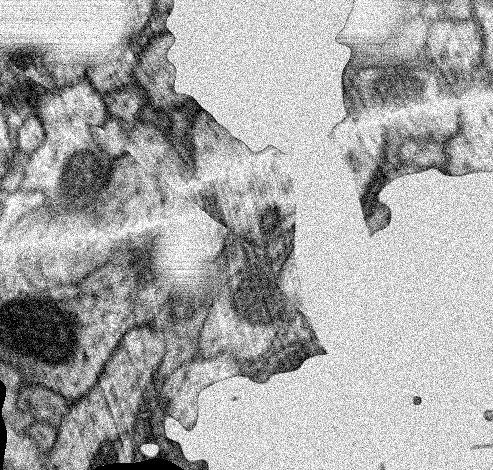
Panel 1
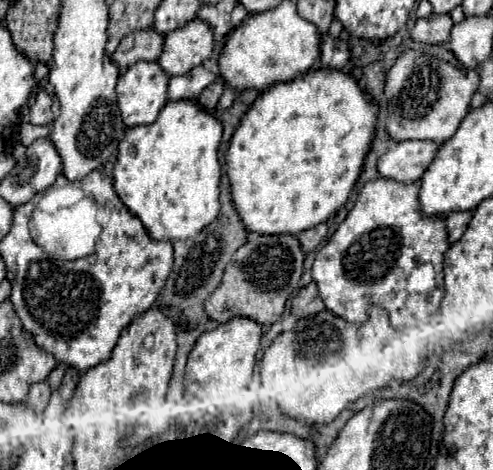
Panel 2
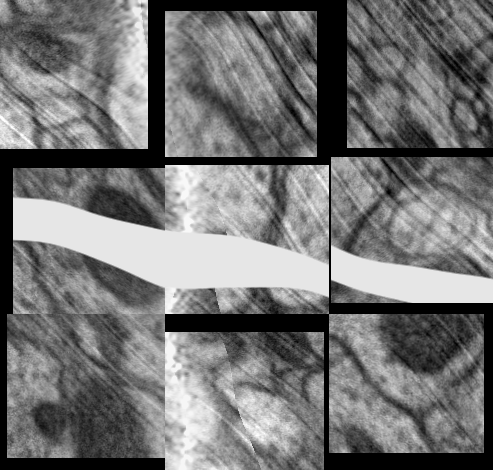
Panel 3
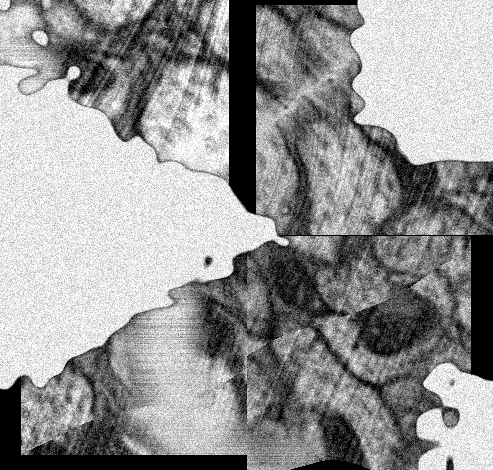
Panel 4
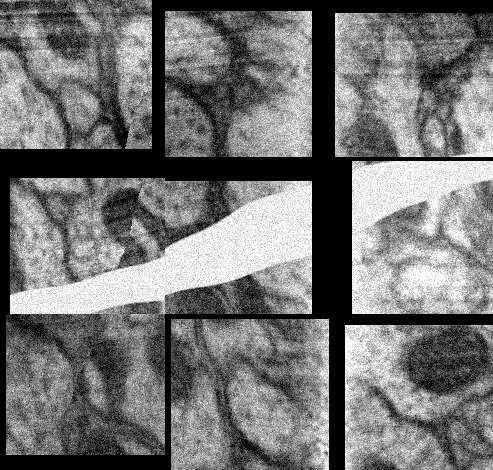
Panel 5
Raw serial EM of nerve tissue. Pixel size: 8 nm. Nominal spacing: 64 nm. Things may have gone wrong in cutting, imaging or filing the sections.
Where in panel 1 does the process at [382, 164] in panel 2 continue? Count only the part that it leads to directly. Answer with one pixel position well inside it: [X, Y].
[430, 156]

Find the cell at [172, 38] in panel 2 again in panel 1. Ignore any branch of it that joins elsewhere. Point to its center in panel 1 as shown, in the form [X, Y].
[113, 68]

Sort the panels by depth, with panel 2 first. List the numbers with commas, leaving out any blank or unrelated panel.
2, 5, 3, 4, 1

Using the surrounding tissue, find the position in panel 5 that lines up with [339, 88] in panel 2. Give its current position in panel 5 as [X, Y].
[132, 25]

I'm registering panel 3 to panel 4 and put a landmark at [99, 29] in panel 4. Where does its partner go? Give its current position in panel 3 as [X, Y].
[70, 8]

